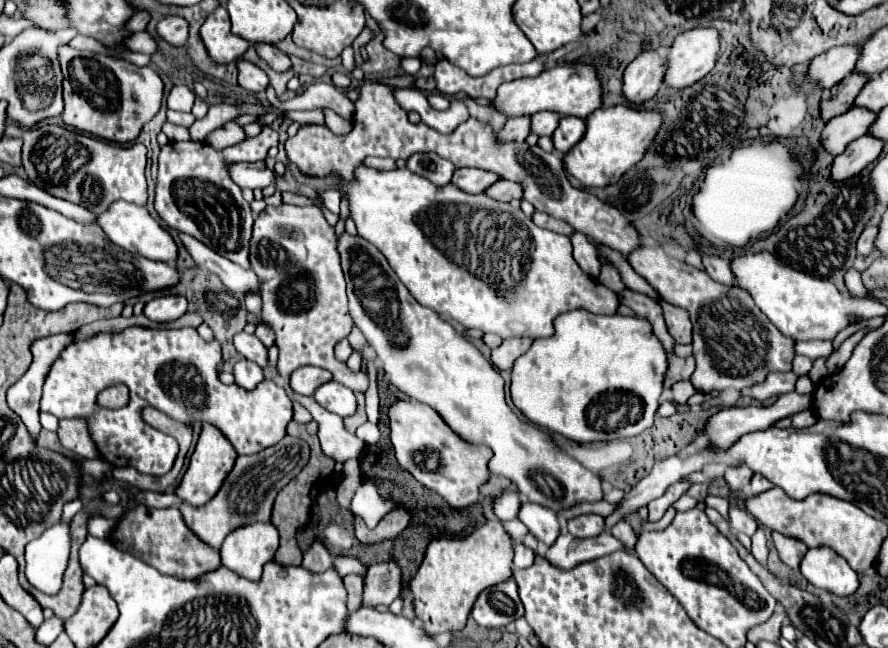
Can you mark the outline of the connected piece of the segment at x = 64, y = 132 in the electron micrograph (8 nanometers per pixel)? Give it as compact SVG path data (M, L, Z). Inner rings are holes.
M39 123L37 127L21 129L25 173L31 183L45 189L47 193L71 203L83 203L83 207L95 215L103 213L117 199L133 199L137 205L147 203L145 145L113 145L55 123Z

